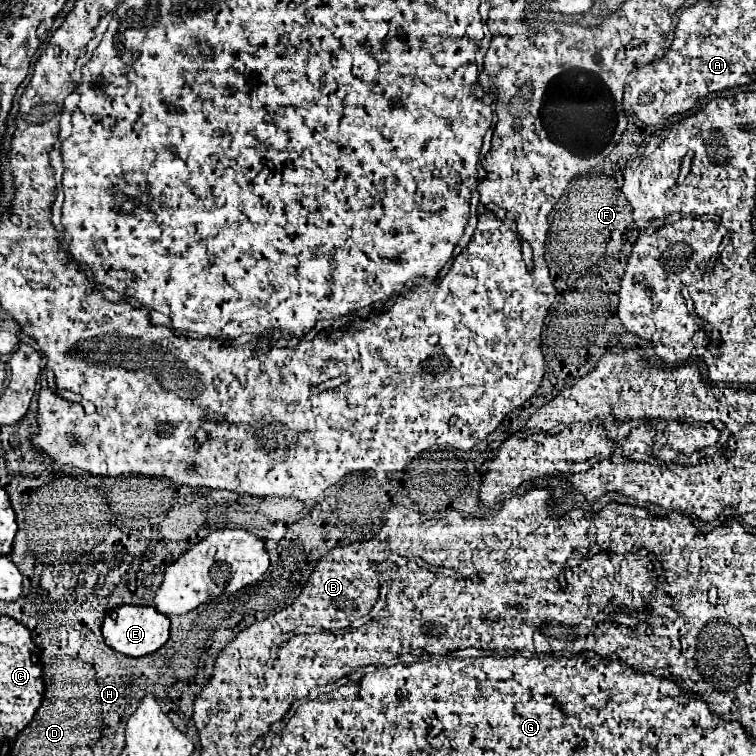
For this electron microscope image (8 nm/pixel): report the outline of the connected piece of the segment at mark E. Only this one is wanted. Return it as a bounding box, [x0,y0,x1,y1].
[101,605,169,657]

